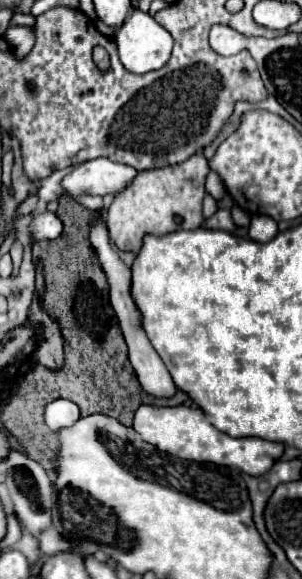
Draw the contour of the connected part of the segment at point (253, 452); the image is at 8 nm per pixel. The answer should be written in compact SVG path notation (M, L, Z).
M141 405L135 413L133 429L141 435L143 441L155 445L159 451L169 453L179 459L187 461L201 461L201 463L215 463L215 465L233 465L241 469L243 473L249 475L263 475L271 463L283 453L281 443L265 441L259 437L243 437L243 439L233 439L221 431L217 431L207 417L203 415L201 409L177 405L177 407L151 407L151 405Z

